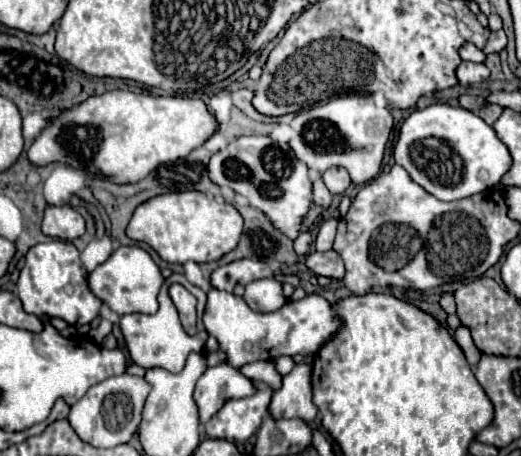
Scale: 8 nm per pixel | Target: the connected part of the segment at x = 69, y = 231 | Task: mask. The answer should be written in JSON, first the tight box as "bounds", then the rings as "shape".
{"bounds":[43,206,85,240],"shape":[[[47,206],[43,234],[59,240],[75,240],[85,232],[85,220],[71,206]]]}

